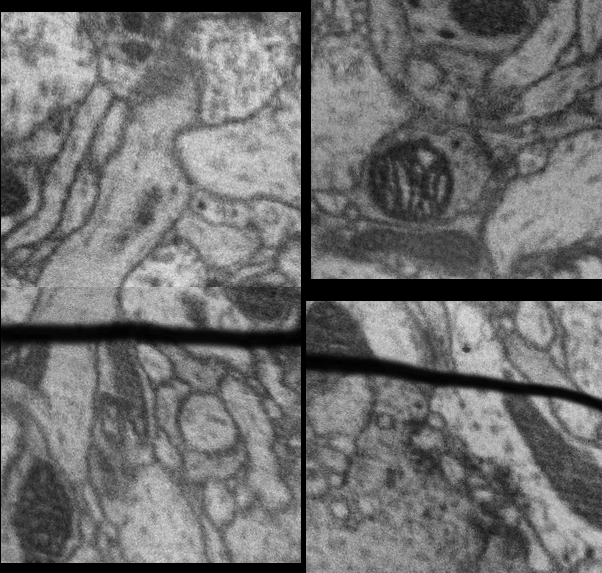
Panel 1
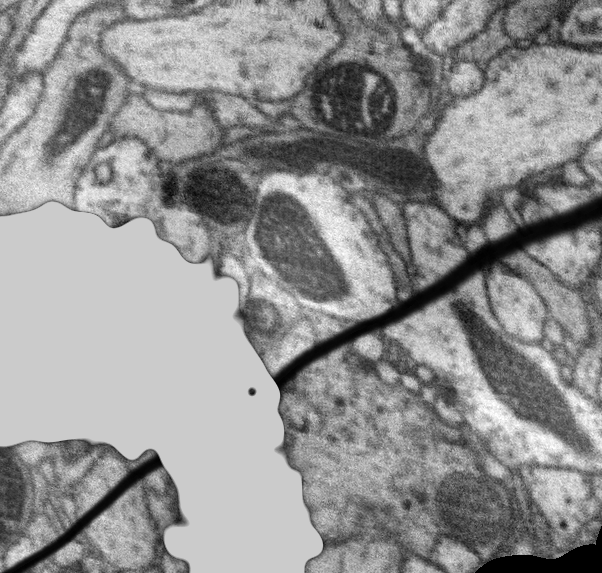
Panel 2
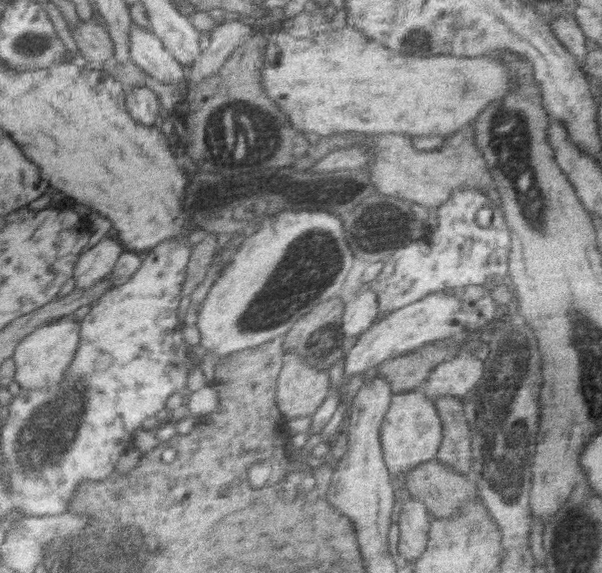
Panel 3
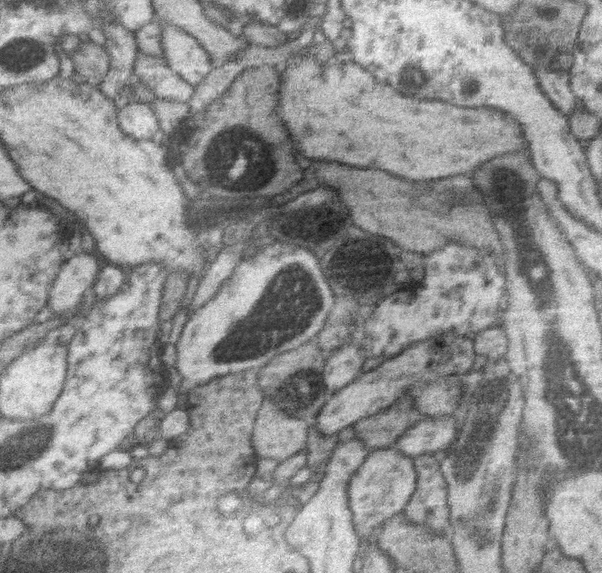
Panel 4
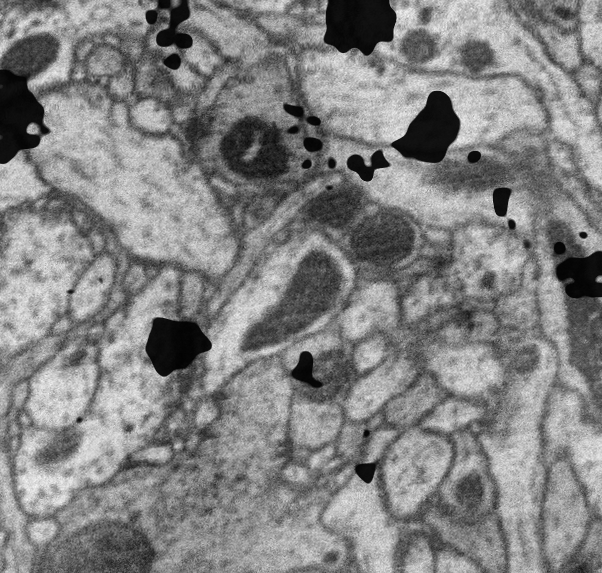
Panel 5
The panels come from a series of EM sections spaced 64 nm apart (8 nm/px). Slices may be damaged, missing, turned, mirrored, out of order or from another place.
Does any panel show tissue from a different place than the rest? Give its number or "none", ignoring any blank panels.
none

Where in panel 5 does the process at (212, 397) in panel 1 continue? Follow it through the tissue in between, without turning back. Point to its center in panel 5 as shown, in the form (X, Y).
(410, 468)

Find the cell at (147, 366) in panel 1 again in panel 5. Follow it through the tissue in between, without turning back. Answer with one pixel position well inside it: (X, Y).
(451, 414)

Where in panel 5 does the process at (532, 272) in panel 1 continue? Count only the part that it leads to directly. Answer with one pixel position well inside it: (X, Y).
(90, 296)

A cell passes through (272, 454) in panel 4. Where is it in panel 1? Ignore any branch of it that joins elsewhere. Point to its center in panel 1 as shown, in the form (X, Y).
(345, 410)

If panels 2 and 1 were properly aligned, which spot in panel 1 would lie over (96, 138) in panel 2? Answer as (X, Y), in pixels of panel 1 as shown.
(145, 249)

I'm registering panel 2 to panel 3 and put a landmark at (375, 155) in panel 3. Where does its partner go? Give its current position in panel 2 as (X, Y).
(227, 115)

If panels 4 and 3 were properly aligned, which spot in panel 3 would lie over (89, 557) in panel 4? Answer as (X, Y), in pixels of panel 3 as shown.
(135, 544)

